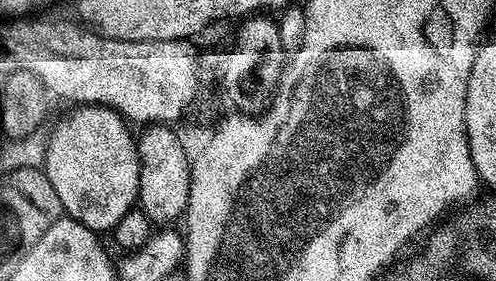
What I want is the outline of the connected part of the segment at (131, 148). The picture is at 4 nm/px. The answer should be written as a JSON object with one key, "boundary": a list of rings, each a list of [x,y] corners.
{"boundary":[[[80,105],[51,134],[51,144],[45,148],[45,173],[53,184],[66,217],[85,224],[96,232],[114,231],[115,225],[136,205],[139,196],[139,147],[128,119],[110,106]]]}

